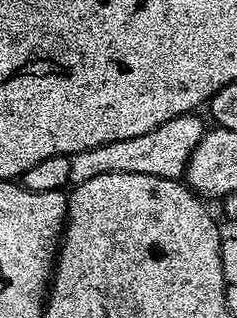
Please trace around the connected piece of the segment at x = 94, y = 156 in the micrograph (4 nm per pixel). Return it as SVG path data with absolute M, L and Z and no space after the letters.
M198 113L182 114L157 128L153 132L145 132L145 136L133 136L129 140L121 140L113 144L101 144L97 148L89 148L85 152L70 155L69 176L75 186L85 184L85 180L93 180L93 176L105 176L113 172L129 172L141 176L161 176L162 178L182 179L187 172L187 165L198 142L205 133L205 125Z

